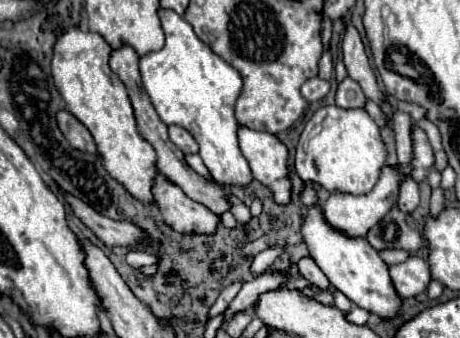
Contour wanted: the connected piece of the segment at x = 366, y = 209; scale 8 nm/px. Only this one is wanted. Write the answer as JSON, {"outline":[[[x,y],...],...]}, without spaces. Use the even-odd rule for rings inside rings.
{"outline":[[[384,166],[382,172],[380,172],[380,178],[376,182],[376,186],[368,192],[368,194],[360,194],[360,196],[354,196],[354,194],[344,194],[344,192],[332,192],[328,196],[328,200],[324,202],[324,216],[326,220],[338,228],[340,232],[352,236],[352,238],[358,238],[358,236],[364,236],[372,226],[376,226],[376,222],[380,222],[380,218],[384,218],[384,214],[396,206],[396,200],[398,200],[398,190],[400,190],[400,184],[404,182],[404,174],[400,172],[400,168],[396,166]]]}

